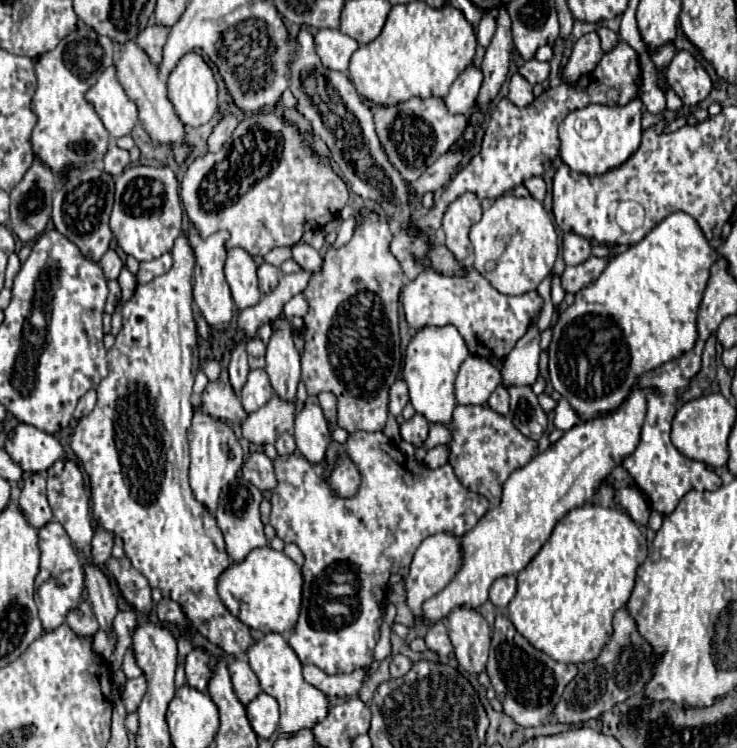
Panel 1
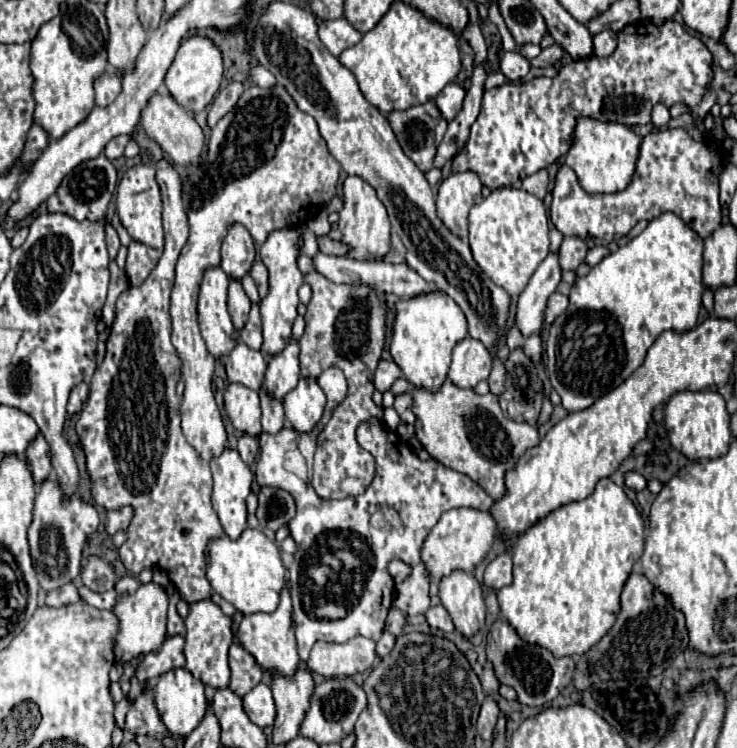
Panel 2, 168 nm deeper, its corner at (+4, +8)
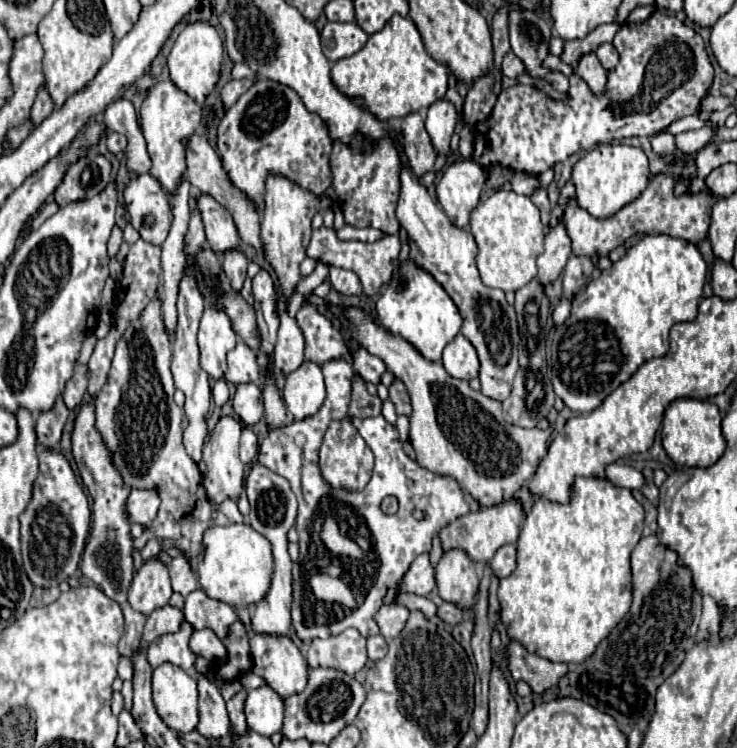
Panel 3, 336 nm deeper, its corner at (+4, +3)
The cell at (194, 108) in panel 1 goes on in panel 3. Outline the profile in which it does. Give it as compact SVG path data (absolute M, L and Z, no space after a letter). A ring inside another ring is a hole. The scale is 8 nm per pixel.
M188 23L184 31L178 35L170 55L168 55L168 69L170 69L170 81L190 95L198 105L206 101L206 97L214 91L218 79L220 79L220 67L222 67L224 47L218 31L210 23Z

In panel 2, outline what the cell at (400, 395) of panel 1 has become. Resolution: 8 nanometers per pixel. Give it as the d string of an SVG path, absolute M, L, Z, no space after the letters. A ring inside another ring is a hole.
M382 358L382 360L378 362L376 372L374 372L374 386L376 386L376 390L380 390L380 392L390 390L392 382L394 382L398 376L402 376L402 370L398 368L398 364L396 364L394 360L384 360L384 358Z

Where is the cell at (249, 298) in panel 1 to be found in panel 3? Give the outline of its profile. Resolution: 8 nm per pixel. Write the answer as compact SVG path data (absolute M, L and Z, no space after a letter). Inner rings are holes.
M200 195L198 207L204 219L208 245L216 255L224 255L232 249L242 249L242 239L238 237L238 229L226 207L216 203L210 195Z

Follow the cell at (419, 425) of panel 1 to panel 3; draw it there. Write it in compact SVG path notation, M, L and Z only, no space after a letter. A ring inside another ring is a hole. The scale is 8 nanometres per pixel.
M394 379L392 387L390 387L390 401L394 403L398 415L406 415L406 417L410 415L410 411L412 411L412 407L410 407L410 397L408 397L408 393L406 393L402 381L398 381L398 379Z

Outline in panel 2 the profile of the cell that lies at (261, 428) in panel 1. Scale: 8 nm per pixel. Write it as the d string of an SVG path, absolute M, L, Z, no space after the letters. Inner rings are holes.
M290 336L286 348L272 356L268 362L268 370L266 370L266 388L270 388L270 392L274 392L274 396L278 396L282 400L282 396L286 396L286 392L290 392L290 388L294 388L294 384L298 384L300 378L300 362L298 362L298 354L300 354L300 346L298 340L294 336Z

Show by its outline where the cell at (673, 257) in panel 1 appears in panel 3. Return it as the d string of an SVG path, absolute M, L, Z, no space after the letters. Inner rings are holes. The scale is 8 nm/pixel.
M644 235L632 245L626 255L612 263L610 271L602 271L586 289L572 299L572 315L556 327L550 351L552 387L566 407L576 413L594 411L614 389L618 389L634 371L652 357L662 357L668 351L668 331L676 323L694 321L702 301L702 287L706 281L706 263L694 243L670 235Z

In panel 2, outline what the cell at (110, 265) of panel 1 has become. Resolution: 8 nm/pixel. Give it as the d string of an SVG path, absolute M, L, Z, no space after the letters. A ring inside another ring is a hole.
M112 224L106 226L106 242L108 242L108 254L110 254L110 260L114 260L116 254L118 254L118 248L120 248L120 238L118 238L116 230L112 228Z

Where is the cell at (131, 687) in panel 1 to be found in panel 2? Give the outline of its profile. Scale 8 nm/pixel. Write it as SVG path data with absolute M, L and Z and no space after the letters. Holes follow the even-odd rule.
M166 636L158 652L146 654L144 662L138 664L136 668L136 678L140 682L144 680L156 680L160 674L174 670L174 668L184 667L186 664L184 656L184 636Z

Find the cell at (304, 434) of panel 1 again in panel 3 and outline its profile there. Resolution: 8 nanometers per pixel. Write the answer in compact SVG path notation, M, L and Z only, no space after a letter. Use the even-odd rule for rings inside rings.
M302 363L300 369L296 369L286 377L286 387L282 391L282 397L288 413L296 421L302 421L318 413L326 397L324 377L320 367L316 363Z

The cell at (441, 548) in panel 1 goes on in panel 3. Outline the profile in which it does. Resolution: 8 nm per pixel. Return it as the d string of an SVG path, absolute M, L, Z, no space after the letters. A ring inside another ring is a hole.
M506 501L494 507L484 507L478 513L468 513L466 517L458 517L452 523L448 523L440 531L442 549L444 551L462 549L474 563L486 565L502 545L516 543L522 521L524 521L524 511L516 501Z

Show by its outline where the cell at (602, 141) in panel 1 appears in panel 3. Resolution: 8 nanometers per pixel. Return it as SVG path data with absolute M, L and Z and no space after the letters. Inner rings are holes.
M596 145L592 151L586 151L578 163L572 167L572 183L576 187L576 199L582 209L592 217L610 217L630 201L634 201L648 185L650 169L648 157L640 147L632 145Z

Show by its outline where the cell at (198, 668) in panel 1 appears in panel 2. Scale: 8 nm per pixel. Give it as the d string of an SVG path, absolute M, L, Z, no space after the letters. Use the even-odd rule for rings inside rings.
M198 600L188 604L186 624L186 668L194 678L202 680L212 688L228 688L230 670L228 670L228 648L232 644L232 618L222 612L222 608L214 600Z

